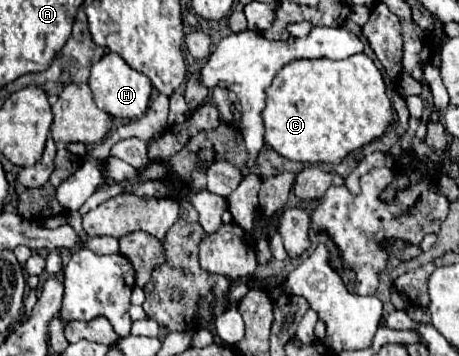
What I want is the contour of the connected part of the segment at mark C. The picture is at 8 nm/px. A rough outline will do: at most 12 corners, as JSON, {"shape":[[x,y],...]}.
{"shape":[[295,59],[267,89],[265,143],[341,163],[393,123],[377,65]]}

